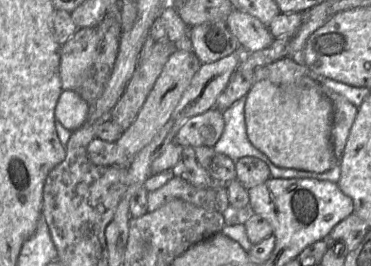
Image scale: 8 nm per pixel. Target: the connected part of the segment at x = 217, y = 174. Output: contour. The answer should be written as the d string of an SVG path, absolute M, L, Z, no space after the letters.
M211 146L193 147L198 163L208 172L215 183L227 184L237 179L235 161L219 153Z

